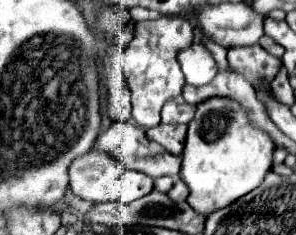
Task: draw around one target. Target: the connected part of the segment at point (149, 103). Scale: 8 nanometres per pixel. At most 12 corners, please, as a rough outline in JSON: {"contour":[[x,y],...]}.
{"contour":[[181,18],[135,24],[125,52],[133,120],[159,124],[185,76],[177,52],[193,42]]}

